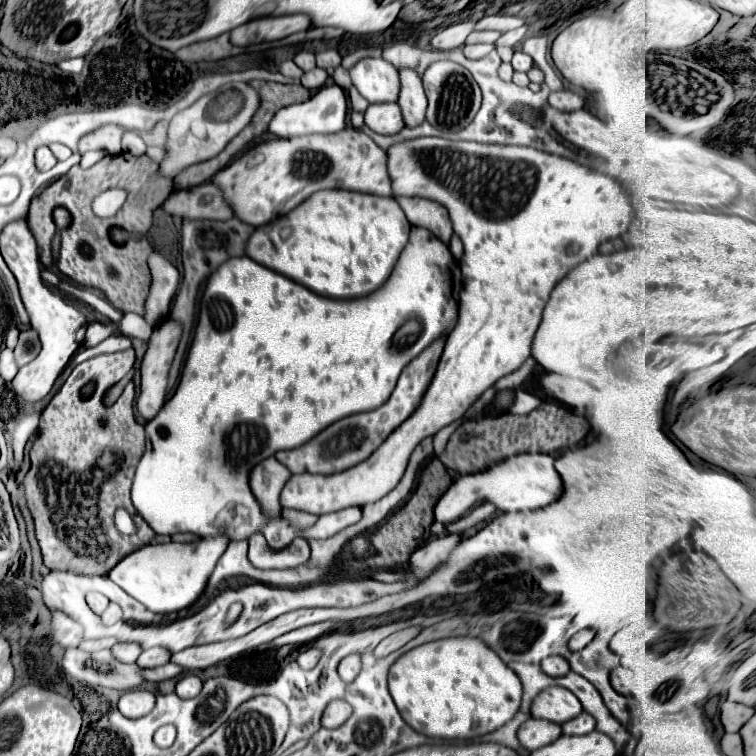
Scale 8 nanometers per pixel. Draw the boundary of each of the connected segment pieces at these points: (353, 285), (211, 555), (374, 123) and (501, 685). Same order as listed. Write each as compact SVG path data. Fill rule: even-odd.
M321 190L283 218L255 228L247 256L321 296L359 298L389 278L409 230L411 224L395 198Z
M205 536L197 542L181 544L181 542L167 542L167 544L147 544L141 550L125 556L111 572L109 578L119 584L125 592L145 604L151 612L169 614L191 606L207 586L207 580L229 546L227 536Z
M371 104L365 112L365 124L377 134L397 134L403 130L403 116L399 104Z
M457 636L421 644L389 668L389 692L403 720L431 738L469 740L501 728L521 704L521 682L479 638Z

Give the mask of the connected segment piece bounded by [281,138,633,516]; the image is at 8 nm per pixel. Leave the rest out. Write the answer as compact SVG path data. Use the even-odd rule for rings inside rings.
M417 138L417 140L407 140L407 142L401 142L401 144L395 144L389 148L389 176L391 176L391 184L393 184L393 196L419 196L419 198L427 198L427 200L433 200L433 202L439 202L441 206L447 208L449 212L449 220L453 224L453 232L461 238L463 242L463 248L465 248L465 254L461 258L461 272L463 272L463 290L461 290L461 298L459 298L459 322L457 326L451 330L451 334L447 336L447 342L445 342L445 348L443 348L443 354L441 354L441 360L439 360L439 366L437 366L437 372L433 376L433 382L421 402L421 406L415 410L415 414L411 418L407 418L365 462L345 470L345 472L339 472L339 474L331 474L331 476L319 476L319 474L297 474L297 476L291 476L281 492L281 506L287 506L287 508L295 508L295 510L305 510L309 514L315 514L315 516L321 516L321 514L329 514L329 512L337 512L337 510L343 510L343 508L349 508L349 506L359 506L363 508L365 504L371 504L371 502L377 502L381 500L383 496L387 496L401 480L405 468L407 468L407 460L411 456L411 452L415 450L415 446L427 438L427 436L433 436L435 432L439 432L443 426L449 426L451 422L459 420L467 410L469 406L489 388L493 386L501 376L507 376L511 374L513 370L517 370L527 358L529 358L529 344L531 344L531 338L533 338L533 332L537 330L537 324L541 322L541 312L545 308L545 302L549 298L549 292L555 288L557 280L561 280L575 264L581 264L583 260L591 258L597 254L597 248L601 242L605 240L611 240L611 238L617 238L619 234L623 234L631 220L633 220L633 206L631 206L631 200L629 196L625 194L623 186L613 180L611 176L607 174L599 174L587 166L581 166L573 160L567 160L563 156L555 156L555 154L549 154L549 152L541 152L537 148L531 148L531 146L509 146L509 144L479 144L479 142L453 142L453 140L445 140L445 138Z

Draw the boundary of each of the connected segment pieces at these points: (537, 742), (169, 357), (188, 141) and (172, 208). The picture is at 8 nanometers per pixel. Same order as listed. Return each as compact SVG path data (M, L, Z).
M529 718L525 720L525 724L521 724L521 728L517 730L517 738L521 742L521 746L525 750L537 750L541 746L551 744L553 740L557 740L561 736L561 726L549 720L535 720Z
M173 318L161 320L155 326L153 334L149 336L147 350L145 350L145 356L143 356L143 362L141 362L141 390L139 390L139 398L137 398L137 412L145 422L151 422L165 404L167 374L169 374L169 368L171 368L171 362L173 362L179 340L181 340L181 324L175 322Z
M237 82L235 88L239 88L245 96L245 106L239 110L239 114L235 118L231 118L229 122L215 122L215 120L209 120L205 116L205 108L207 104L215 98L217 92L211 92L211 94L205 94L201 96L193 106L177 112L173 116L173 120L169 122L169 132L167 132L167 142L165 142L165 156L159 164L159 170L157 170L157 176L165 176L165 178L175 178L181 170L185 170L187 166L191 164L199 164L199 162L205 162L205 160L211 160L215 158L249 122L251 118L255 116L257 108L259 108L259 94L253 86L249 86L247 82Z
M205 182L195 188L175 190L161 204L163 212L169 216L179 216L183 220L229 220L233 218L231 208L225 204L217 186Z

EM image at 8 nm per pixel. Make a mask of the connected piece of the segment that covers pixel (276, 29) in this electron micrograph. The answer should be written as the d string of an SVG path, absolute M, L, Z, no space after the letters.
M305 14L257 18L257 20L251 20L249 24L243 24L239 28L231 30L231 44L249 46L249 44L273 42L273 40L281 40L285 36L291 36L295 32L303 32L309 26L311 26L311 20Z

